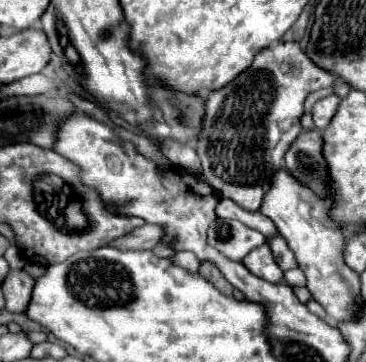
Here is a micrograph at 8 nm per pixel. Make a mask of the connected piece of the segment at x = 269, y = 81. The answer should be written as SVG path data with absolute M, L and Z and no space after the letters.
M273 43L263 49L251 67L241 73L235 81L231 81L225 89L217 93L209 93L205 99L205 115L201 123L201 133L197 135L197 155L201 159L201 173L209 181L209 185L221 195L243 209L257 211L261 207L261 197L265 189L269 189L273 173L283 165L283 157L291 143L301 133L299 119L303 115L303 101L311 91L331 87L333 75L317 69L313 61L305 57L299 43Z

